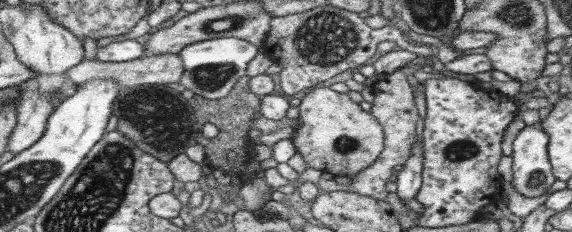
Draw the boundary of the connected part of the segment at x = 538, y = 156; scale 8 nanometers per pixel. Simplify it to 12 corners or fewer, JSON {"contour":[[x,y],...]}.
{"contour":[[542,120],[513,141],[514,188],[540,197],[556,182]]}

